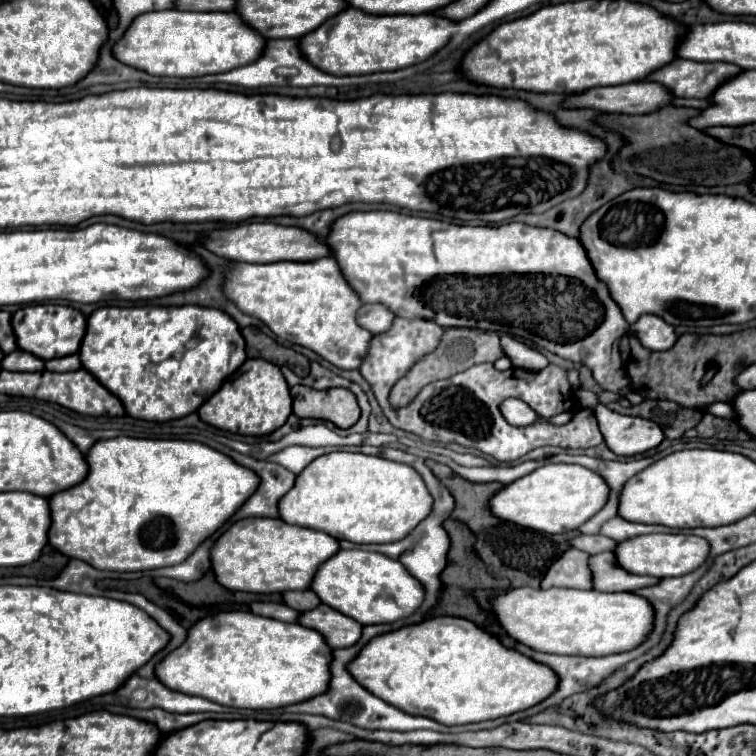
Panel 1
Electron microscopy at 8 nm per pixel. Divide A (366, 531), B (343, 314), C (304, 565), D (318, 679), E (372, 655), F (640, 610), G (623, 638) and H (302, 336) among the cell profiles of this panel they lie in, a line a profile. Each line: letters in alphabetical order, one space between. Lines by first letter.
A
B H
C
D
E
F G

